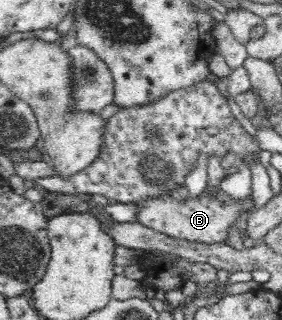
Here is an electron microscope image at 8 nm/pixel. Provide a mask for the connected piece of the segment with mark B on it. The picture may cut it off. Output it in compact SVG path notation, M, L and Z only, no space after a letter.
M206 192L198 200L193 200L191 197L184 201L176 200L170 194L138 201L136 205L139 208L137 216L140 224L174 238L212 244L224 243L228 238L228 226L240 216L242 210L251 210L254 202L251 198L238 203L222 192L220 196L212 199Z

